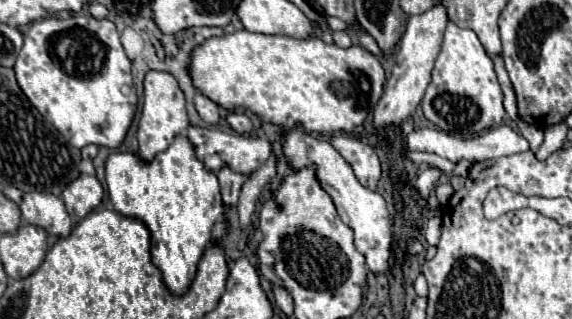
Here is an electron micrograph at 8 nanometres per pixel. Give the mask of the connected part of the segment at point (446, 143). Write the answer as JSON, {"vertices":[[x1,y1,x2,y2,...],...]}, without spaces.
{"vertices":[[497,126,497,128,489,128,485,132,481,132,479,136,473,138,457,138,453,134,447,134,439,128,419,128,413,130,405,136,405,146,409,150,417,150,417,152,435,152,451,162,459,162,459,160,469,160,469,162,479,162,479,160,489,160,489,158,501,158,501,156,511,156,511,154,519,154,519,152,527,152,529,150,529,142,515,132,509,126]]}

